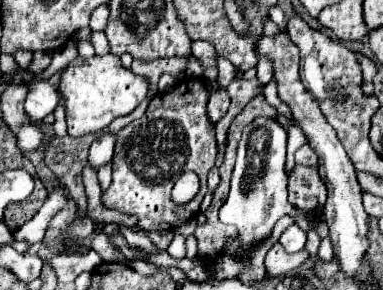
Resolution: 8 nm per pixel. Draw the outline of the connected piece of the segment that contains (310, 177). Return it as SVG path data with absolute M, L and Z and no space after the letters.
M296 165L292 169L288 183L288 201L294 207L314 213L325 204L327 194L327 188L318 174L318 167Z

